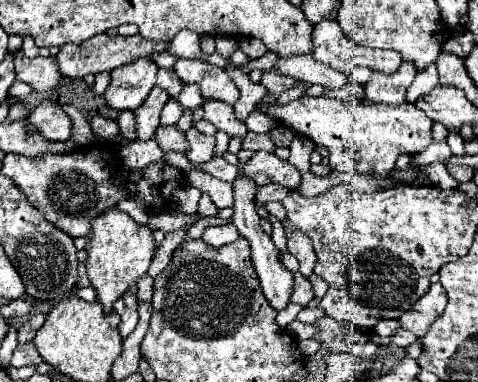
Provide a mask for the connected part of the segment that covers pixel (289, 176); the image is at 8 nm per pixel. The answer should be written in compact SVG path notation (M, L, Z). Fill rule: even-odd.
M256 151L252 159L242 167L244 175L252 177L258 185L278 183L288 189L298 189L302 175L296 167L292 167L288 161L278 159L274 153Z

